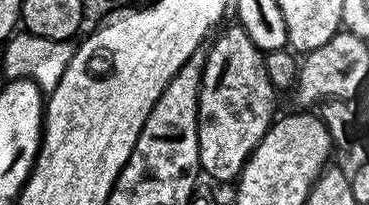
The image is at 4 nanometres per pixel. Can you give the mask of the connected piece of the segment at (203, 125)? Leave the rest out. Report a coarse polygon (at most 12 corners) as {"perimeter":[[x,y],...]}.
{"perimeter":[[241,26],[208,48],[201,171],[230,180],[275,119],[263,52]]}

